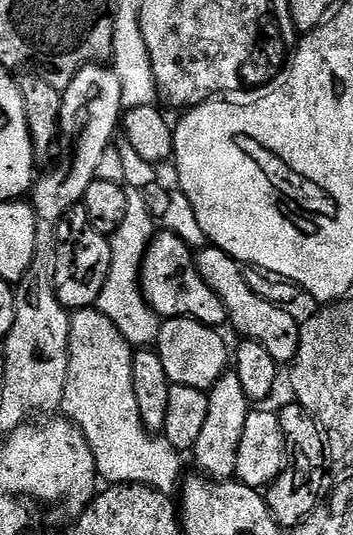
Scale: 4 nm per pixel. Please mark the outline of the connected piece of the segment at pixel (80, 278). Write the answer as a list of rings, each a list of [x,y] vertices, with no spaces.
[[[82,204],[71,207],[64,215],[58,228],[58,239],[54,251],[56,255],[56,275],[54,290],[60,303],[68,311],[89,309],[97,306],[98,296],[108,279],[112,262],[112,247],[107,234],[96,231],[88,219],[88,211]]]

